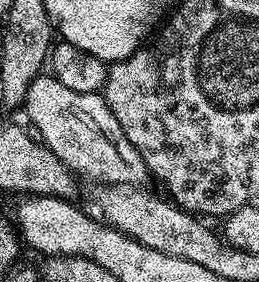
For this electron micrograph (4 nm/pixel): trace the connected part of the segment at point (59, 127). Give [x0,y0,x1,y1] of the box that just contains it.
[23,73,149,186]

